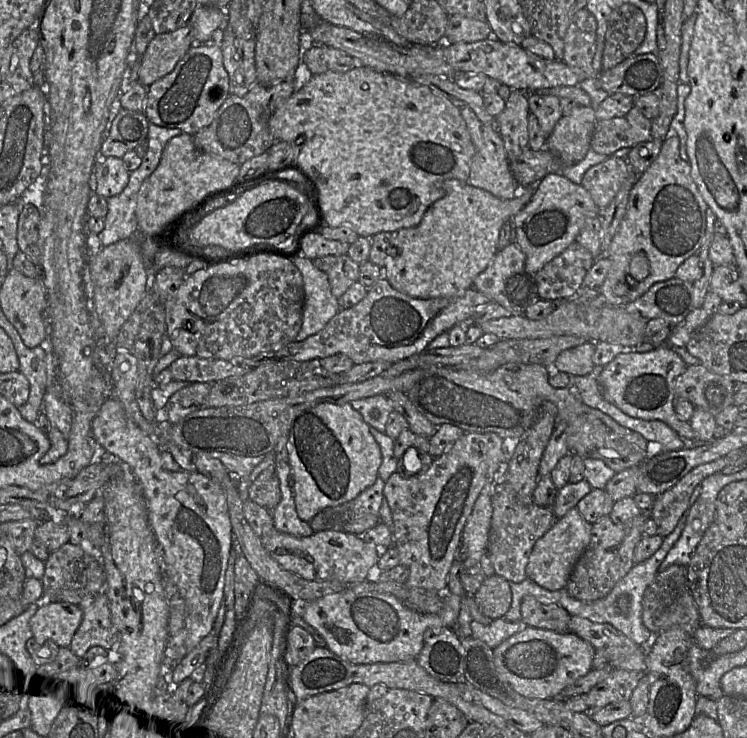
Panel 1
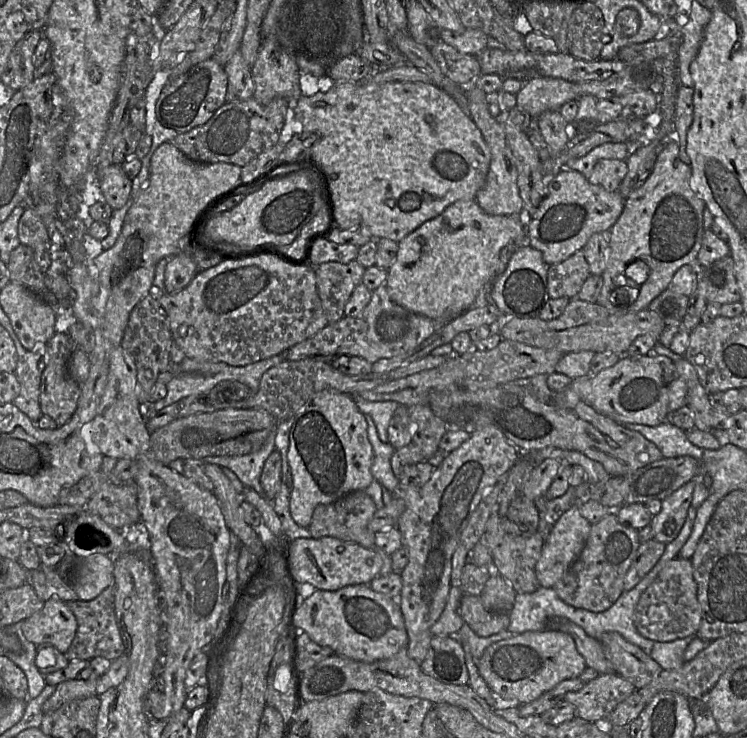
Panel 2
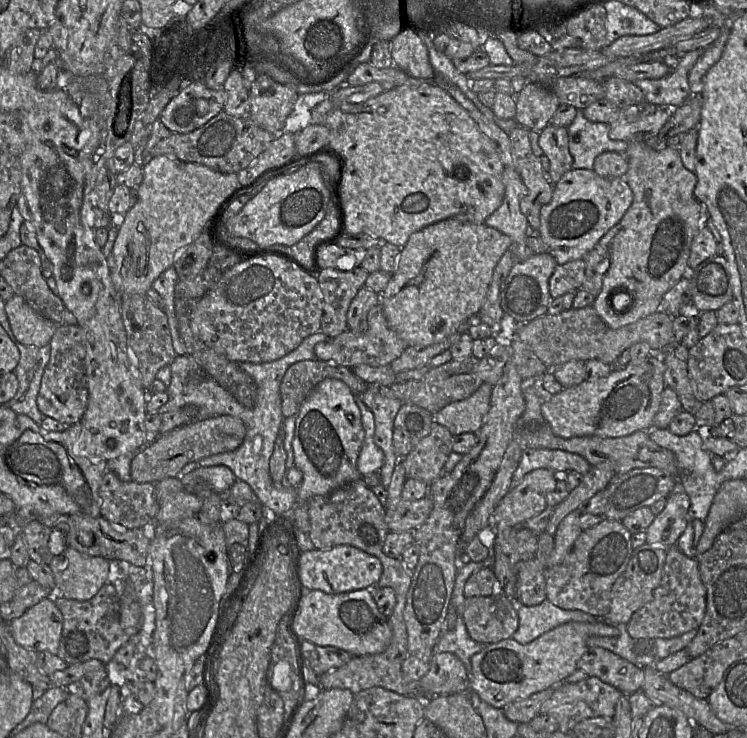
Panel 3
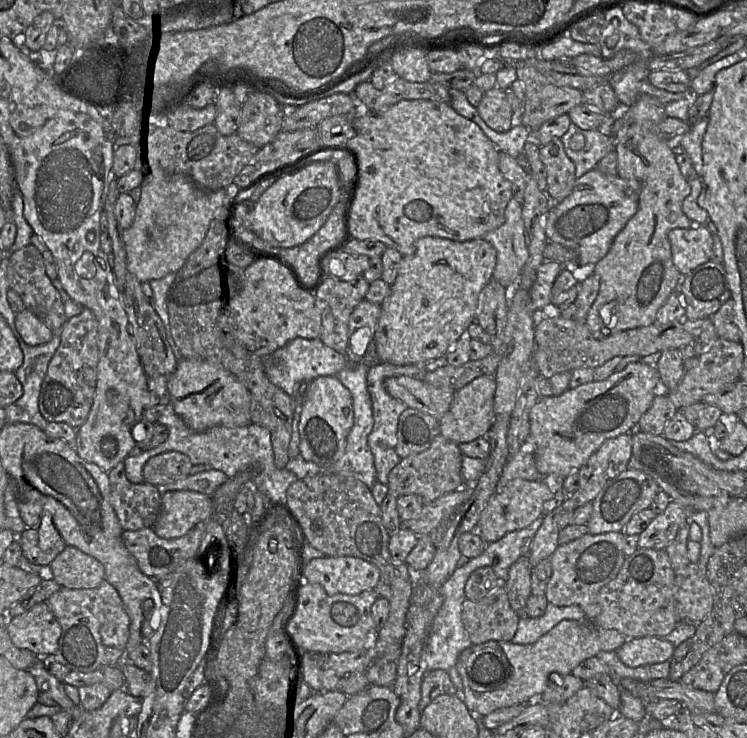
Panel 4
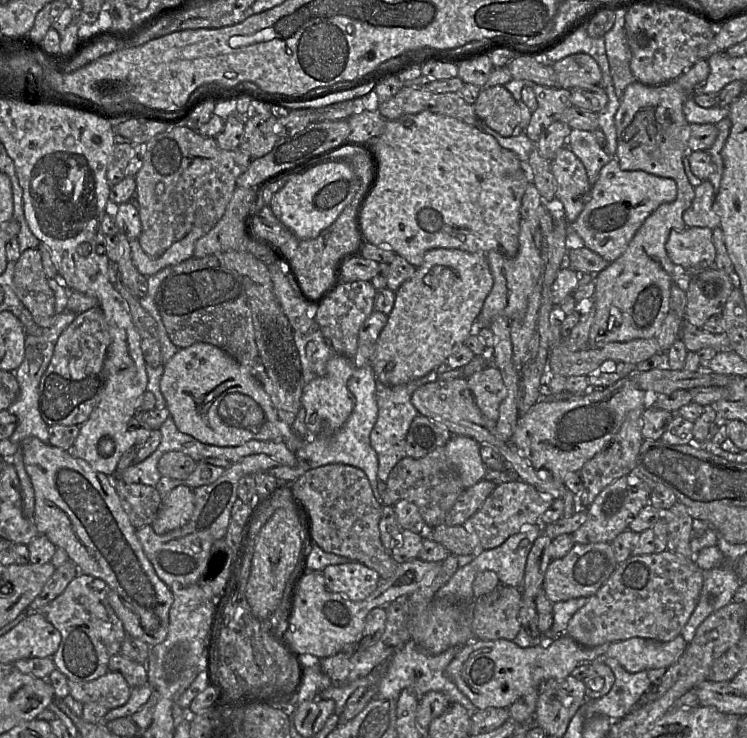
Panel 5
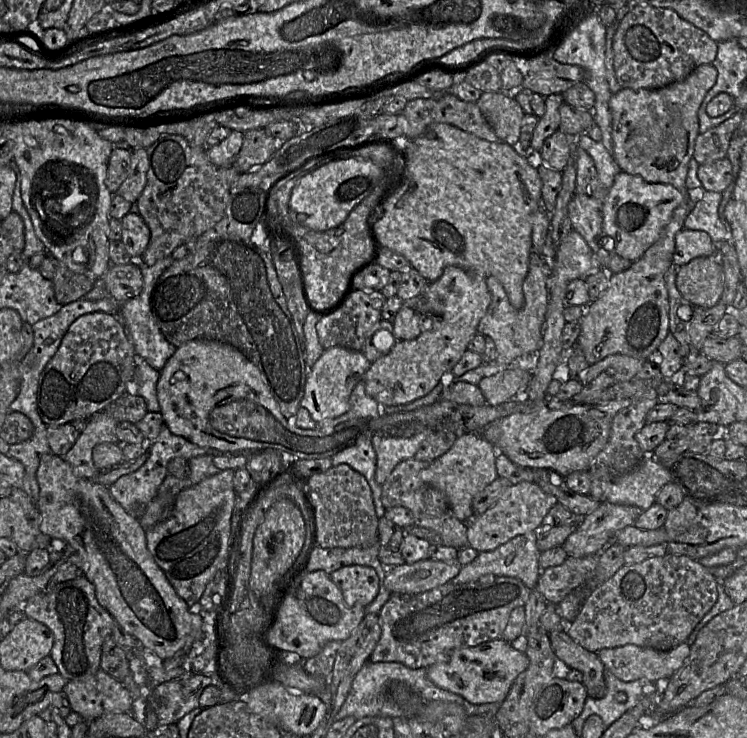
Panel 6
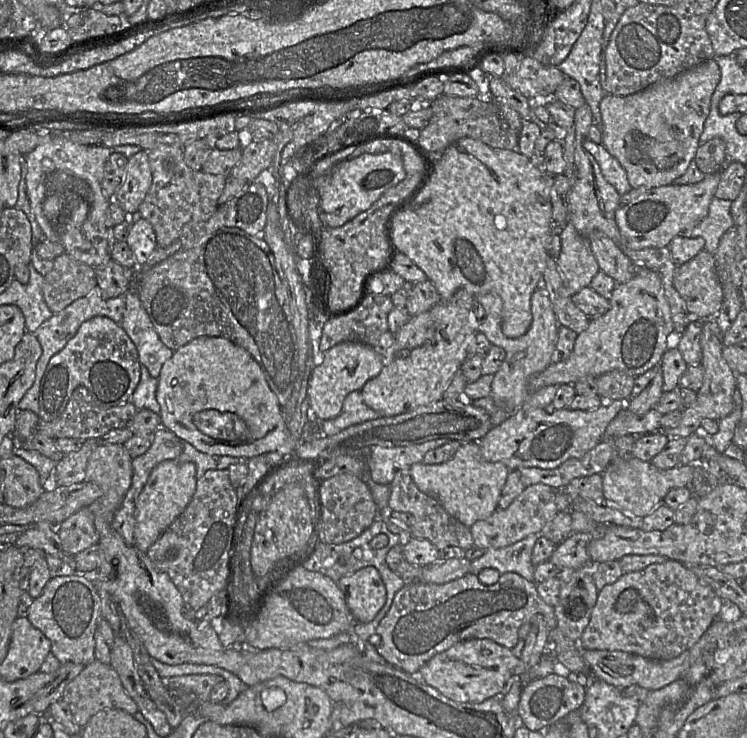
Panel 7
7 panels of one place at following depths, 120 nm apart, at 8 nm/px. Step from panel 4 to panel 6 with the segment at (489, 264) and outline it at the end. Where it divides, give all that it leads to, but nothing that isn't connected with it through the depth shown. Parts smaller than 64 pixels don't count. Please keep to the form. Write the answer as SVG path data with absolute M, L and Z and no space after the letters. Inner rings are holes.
M448 266L444 269L442 275L435 281L429 281L427 287L419 295L403 300L403 304L400 310L397 312L392 324L393 324L393 336L394 344L390 351L383 354L375 361L371 362L371 365L363 377L365 391L368 396L373 398L379 404L383 406L397 406L402 404L407 404L418 398L421 398L428 394L439 382L445 373L449 373L452 368L461 359L464 352L468 349L467 345L477 331L477 325L481 318L484 316L489 304L491 302L491 293L488 289L486 283L486 277L473 273L471 271L465 270L457 266Z

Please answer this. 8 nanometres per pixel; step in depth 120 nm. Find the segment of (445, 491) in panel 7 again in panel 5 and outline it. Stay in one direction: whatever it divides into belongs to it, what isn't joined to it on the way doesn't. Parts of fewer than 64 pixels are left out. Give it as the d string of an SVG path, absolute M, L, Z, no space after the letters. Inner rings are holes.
M452 436L445 445L445 453L457 468L464 488L484 480L488 467L482 461L480 444L468 436Z

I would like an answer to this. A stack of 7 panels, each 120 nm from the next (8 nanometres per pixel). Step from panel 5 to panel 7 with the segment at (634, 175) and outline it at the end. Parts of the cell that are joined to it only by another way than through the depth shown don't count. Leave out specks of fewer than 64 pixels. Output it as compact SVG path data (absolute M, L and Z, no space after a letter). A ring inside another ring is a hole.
M718 171L706 175L702 181L695 184L632 188L620 197L615 212L622 244L634 250L667 247L674 237L694 228L708 215L720 177L721 172Z

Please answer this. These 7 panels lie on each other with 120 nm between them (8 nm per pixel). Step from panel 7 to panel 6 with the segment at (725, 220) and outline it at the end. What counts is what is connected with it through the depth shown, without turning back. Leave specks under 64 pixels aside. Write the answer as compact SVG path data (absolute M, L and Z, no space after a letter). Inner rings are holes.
M702 191L696 196L696 203L684 221L684 229L707 232L717 245L722 241L730 241L730 227L722 221L718 208L722 194L715 191Z

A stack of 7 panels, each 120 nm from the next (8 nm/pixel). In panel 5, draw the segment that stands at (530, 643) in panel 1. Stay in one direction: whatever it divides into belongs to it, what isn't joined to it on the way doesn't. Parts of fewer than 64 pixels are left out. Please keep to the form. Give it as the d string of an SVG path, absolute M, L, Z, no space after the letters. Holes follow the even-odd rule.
M566 633L528 648L519 647L514 641L506 639L474 639L459 648L445 673L477 710L508 708L528 692L541 689L546 681L565 678L578 665L603 658L610 644L586 647Z

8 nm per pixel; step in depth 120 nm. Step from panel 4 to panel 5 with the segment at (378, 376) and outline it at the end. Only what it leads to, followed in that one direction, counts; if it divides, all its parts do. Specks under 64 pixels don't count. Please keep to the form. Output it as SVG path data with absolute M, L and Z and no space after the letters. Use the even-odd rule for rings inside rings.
M461 368L450 369L439 375L433 370L418 379L412 380L406 384L395 386L387 386L376 380L378 416L370 434L370 444L378 457L378 480L386 482L393 467L401 459L407 456L405 452L405 438L407 431L412 420L419 415L417 409L411 403L411 396L413 392L420 386L429 382L434 382L436 380L448 381L456 378L463 378Z

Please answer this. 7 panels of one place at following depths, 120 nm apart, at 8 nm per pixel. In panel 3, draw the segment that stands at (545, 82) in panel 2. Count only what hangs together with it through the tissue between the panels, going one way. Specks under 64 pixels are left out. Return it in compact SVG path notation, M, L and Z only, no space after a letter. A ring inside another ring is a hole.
M528 81L515 98L514 120L529 131L540 133L560 106L557 96L545 85Z

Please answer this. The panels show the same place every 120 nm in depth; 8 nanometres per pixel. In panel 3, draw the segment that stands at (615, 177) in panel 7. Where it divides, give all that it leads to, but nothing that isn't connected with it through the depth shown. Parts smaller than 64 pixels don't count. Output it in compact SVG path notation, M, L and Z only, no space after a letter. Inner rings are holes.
M577 109L575 118L567 127L568 150L573 159L572 169L592 170L595 158L604 152L624 154L628 143L624 141L611 140L608 136L608 131L608 124L590 122L584 117L583 110Z

